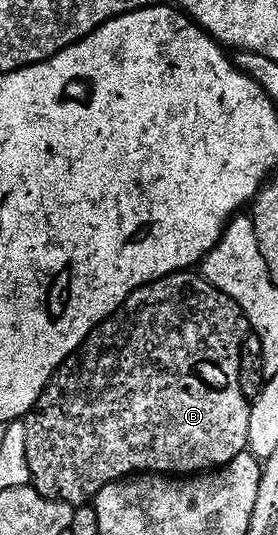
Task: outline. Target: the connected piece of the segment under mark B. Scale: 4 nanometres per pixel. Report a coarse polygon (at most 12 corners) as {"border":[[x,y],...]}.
{"border":[[131,292],[26,416],[46,499],[247,450],[249,324]]}

